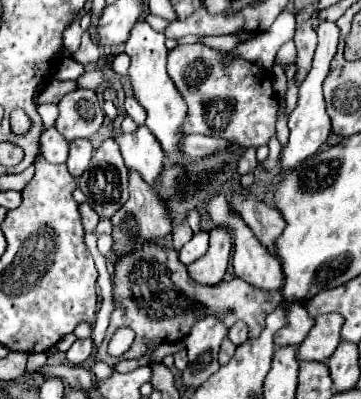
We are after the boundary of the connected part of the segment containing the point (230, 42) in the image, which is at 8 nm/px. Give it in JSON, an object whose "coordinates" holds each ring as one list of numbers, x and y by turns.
{"coordinates":[[204,36,204,38,200,38,198,40,200,44,204,44,204,46,214,46,216,50,234,50,238,44,240,44,240,40,238,38,234,38,234,36]]}

